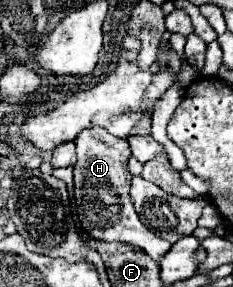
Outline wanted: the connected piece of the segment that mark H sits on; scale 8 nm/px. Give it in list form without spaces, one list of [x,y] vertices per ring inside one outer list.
[[[92,126],[82,130],[76,136],[76,170],[74,170],[74,198],[76,198],[76,208],[78,208],[78,218],[82,230],[92,236],[94,240],[104,240],[104,242],[124,242],[142,248],[152,260],[160,260],[170,248],[170,242],[154,236],[154,232],[146,230],[144,224],[140,222],[134,206],[130,204],[128,188],[132,174],[126,168],[128,158],[132,156],[128,140],[126,138],[116,138],[104,128]]]

